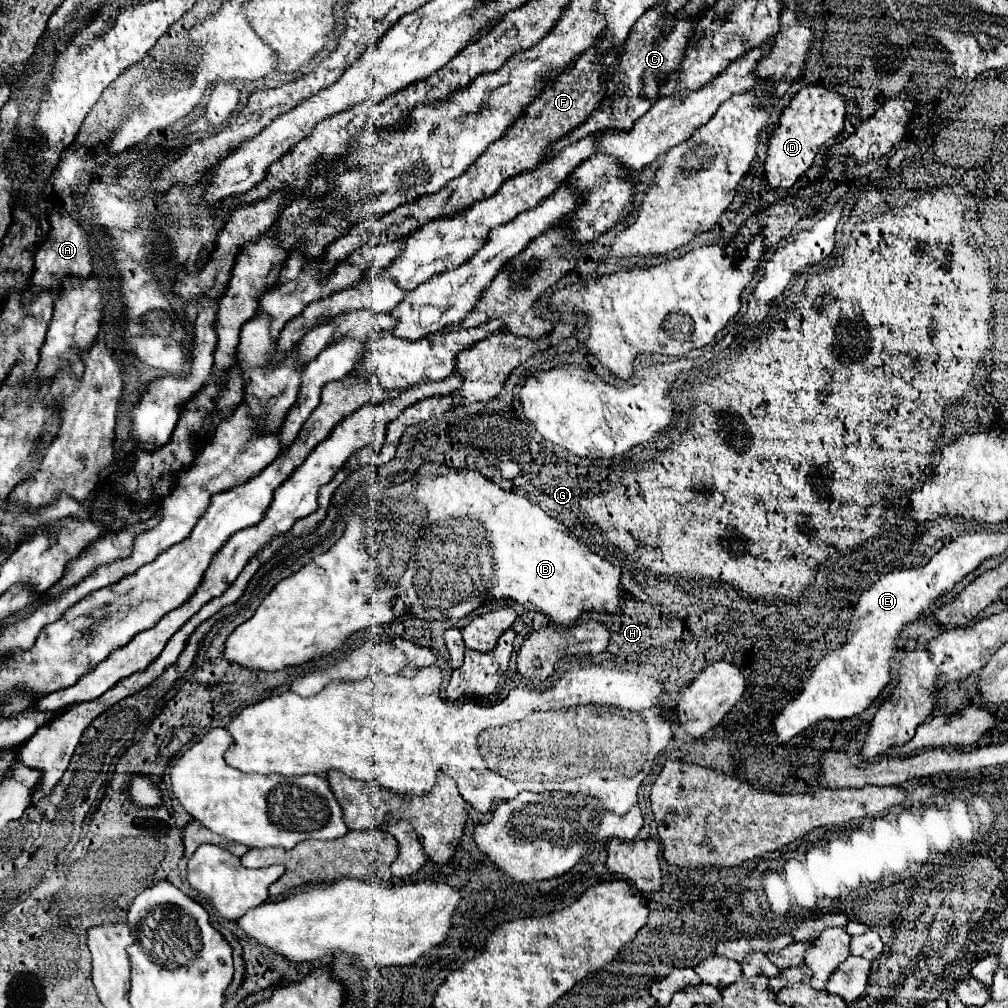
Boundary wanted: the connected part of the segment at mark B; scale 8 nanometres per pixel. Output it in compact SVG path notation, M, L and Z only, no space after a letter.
M426 462L420 468L420 478L418 484L412 486L410 490L400 490L394 488L394 492L390 494L390 498L384 504L386 508L378 508L378 512L374 512L370 516L370 524L364 516L354 516L342 538L324 554L316 556L314 560L310 560L304 568L300 568L296 574L284 578L282 582L278 582L272 592L262 600L262 604L258 606L258 610L254 612L254 616L246 622L242 622L226 640L226 650L224 650L224 658L228 662L236 662L248 670L284 670L288 666L298 666L304 664L316 656L324 656L328 652L332 652L334 648L338 648L352 632L356 630L364 630L376 624L388 624L388 622L396 622L402 620L406 616L416 616L422 620L460 620L466 614L470 614L472 610L484 606L486 602L492 600L502 600L502 598L512 598L518 604L522 604L526 610L532 612L540 612L546 614L554 624L572 624L584 610L606 610L606 612L618 612L618 604L620 604L620 568L610 564L608 560L602 560L596 552L592 552L582 540L578 540L562 522L558 522L556 518L552 518L550 514L546 514L540 506L532 504L528 498L512 494L502 490L498 484L490 482L488 478L484 478L480 472L476 470L450 470L446 464L434 464L434 462Z

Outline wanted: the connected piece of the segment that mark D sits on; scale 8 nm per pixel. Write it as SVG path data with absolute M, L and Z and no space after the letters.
M810 84L802 88L792 98L792 102L784 108L780 116L780 124L776 126L770 138L768 158L764 164L764 174L768 184L772 188L792 186L812 166L820 146L830 138L836 138L838 134L842 134L844 120L846 120L846 100L838 96L838 92L828 90L820 84Z

